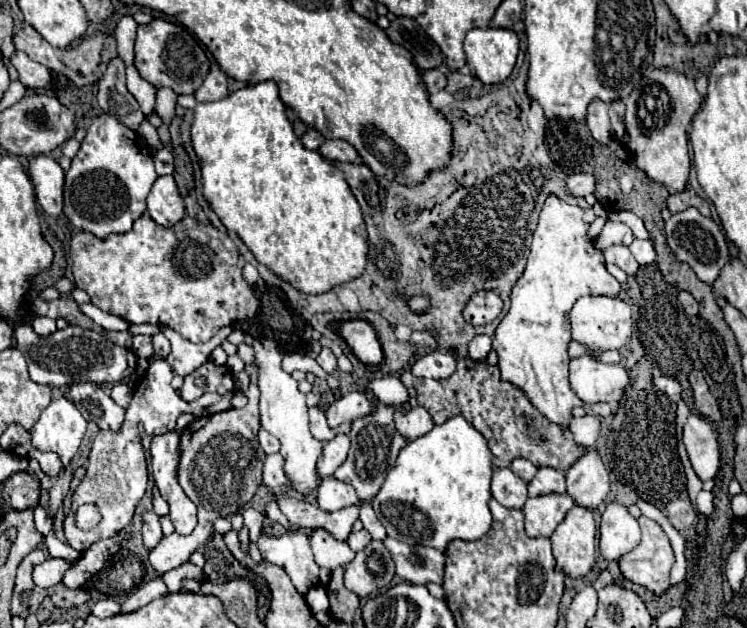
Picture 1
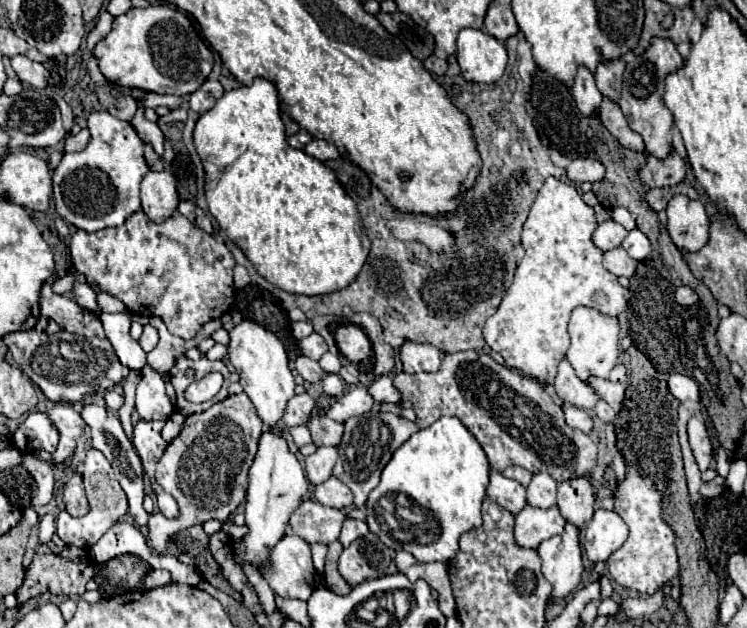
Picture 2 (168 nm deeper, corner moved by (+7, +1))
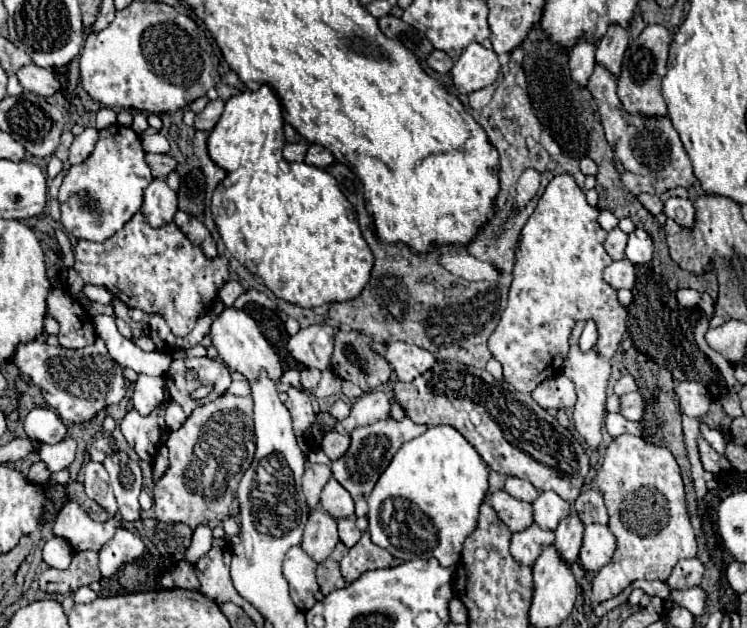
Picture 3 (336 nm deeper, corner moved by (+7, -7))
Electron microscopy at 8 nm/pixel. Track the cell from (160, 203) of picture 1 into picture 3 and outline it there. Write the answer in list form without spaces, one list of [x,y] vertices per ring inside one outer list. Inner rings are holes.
[[[154,179],[144,191],[142,213],[152,227],[164,227],[172,223],[178,211],[178,197],[166,185],[164,179]]]

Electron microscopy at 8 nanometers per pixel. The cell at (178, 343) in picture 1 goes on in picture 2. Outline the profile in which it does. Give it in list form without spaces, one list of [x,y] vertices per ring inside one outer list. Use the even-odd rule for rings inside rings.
[[[150,317],[150,325],[158,329],[160,333],[160,341],[158,345],[148,353],[148,365],[158,371],[158,373],[166,373],[172,369],[172,365],[176,363],[178,357],[182,357],[188,349],[192,347],[198,347],[198,343],[206,337],[210,337],[216,329],[220,329],[220,319],[214,319],[214,321],[208,321],[206,325],[202,325],[202,329],[192,337],[192,339],[180,339],[180,337],[174,337],[166,327],[164,327],[164,321],[160,317]]]

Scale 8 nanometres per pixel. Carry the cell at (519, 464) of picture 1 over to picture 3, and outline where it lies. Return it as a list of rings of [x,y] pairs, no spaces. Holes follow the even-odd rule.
[[[508,477],[504,489],[506,489],[512,497],[522,499],[522,501],[534,501],[534,499],[538,497],[538,489],[536,489],[530,481],[520,479],[520,477]]]

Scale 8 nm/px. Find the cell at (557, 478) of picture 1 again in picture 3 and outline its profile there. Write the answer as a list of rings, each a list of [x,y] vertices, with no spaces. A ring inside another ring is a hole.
[[[542,491],[538,499],[532,503],[532,507],[534,507],[534,521],[542,529],[556,529],[558,521],[566,517],[566,513],[570,513],[572,509],[572,505],[566,503],[562,497],[558,497],[558,493],[554,491]]]

